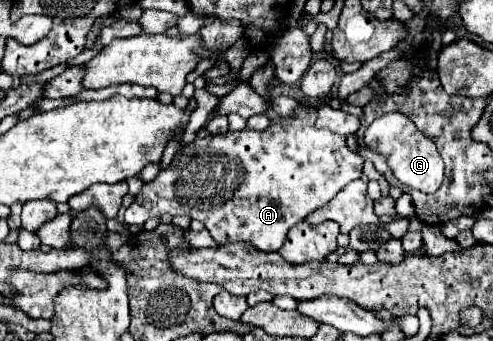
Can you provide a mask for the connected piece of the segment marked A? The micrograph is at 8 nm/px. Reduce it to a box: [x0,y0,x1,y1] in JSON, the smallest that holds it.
[125,105,363,251]

